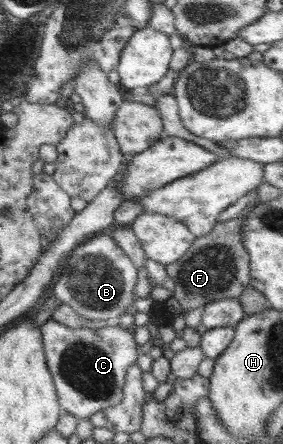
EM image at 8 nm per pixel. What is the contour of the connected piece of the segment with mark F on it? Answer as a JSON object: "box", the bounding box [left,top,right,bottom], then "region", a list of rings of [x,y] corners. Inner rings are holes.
{"box":[165,216,250,312],"region":[[[245,216],[217,222],[205,236],[196,238],[193,245],[175,262],[165,266],[175,284],[175,299],[185,312],[203,308],[211,301],[231,297],[238,299],[250,285],[250,259],[241,241],[241,224]]]}

